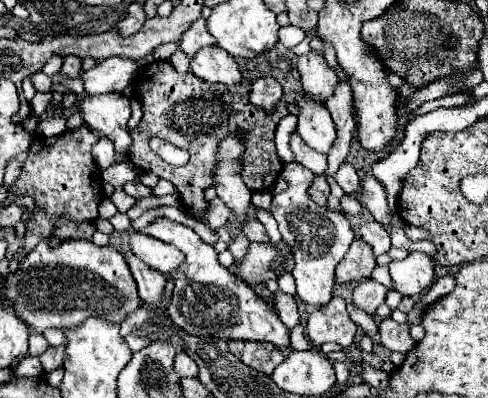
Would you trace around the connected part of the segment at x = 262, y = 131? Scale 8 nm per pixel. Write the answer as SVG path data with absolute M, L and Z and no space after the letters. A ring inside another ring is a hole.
M159 60L143 66L133 80L133 92L135 98L141 100L143 118L139 126L129 132L133 138L133 144L129 148L129 160L137 170L141 170L141 174L151 172L159 178L173 182L183 198L183 208L191 216L205 214L207 202L203 198L203 190L213 186L213 164L217 162L217 144L221 144L221 140L225 140L229 132L245 132L245 156L241 178L245 178L247 188L251 192L271 190L283 170L283 162L275 150L273 134L275 126L287 114L287 110L265 114L249 102L249 88L249 82L225 88L225 84L209 84L207 80L197 80L197 76L193 76L191 72L177 72L169 60ZM153 136L163 138L173 146L185 148L191 154L189 162L182 168L161 160L147 144Z

